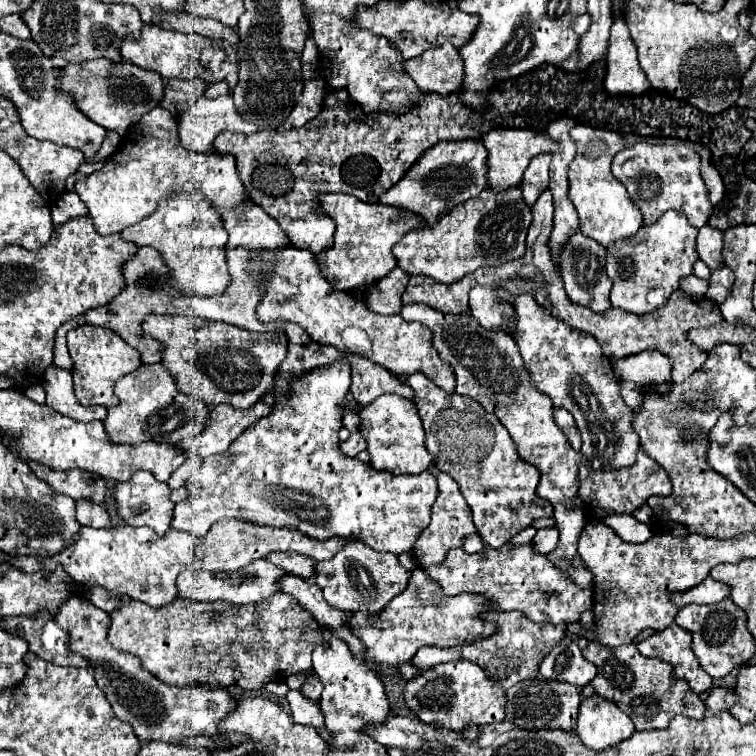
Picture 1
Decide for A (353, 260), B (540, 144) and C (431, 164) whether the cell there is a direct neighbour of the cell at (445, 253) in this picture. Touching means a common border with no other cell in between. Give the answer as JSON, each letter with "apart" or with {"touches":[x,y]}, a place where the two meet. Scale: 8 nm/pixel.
{"A":{"touches":[400,240]},"B":{"touches":[502,191]},"C":{"touches":[455,205]}}

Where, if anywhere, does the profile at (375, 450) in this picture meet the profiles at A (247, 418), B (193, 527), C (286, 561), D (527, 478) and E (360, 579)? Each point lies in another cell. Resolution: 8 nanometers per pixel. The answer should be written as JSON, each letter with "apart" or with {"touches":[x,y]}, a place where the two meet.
{"A":"apart","B":{"touches":[395,474]},"C":"apart","D":{"touches":[424,432]},"E":"apart"}

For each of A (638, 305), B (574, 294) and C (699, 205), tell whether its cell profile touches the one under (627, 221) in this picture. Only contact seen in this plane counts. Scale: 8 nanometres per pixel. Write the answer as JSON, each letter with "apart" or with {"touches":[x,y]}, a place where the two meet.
{"A":{"touches":[625,237]},"B":{"touches":[592,239]},"C":{"touches":[625,187]}}

